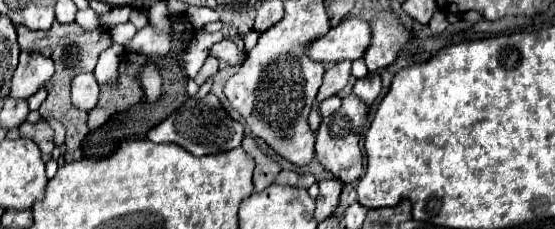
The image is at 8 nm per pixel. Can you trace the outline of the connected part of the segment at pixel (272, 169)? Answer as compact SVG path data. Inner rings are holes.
M245 136L245 138L243 138L241 148L255 160L255 172L253 172L255 192L261 192L261 190L265 190L267 186L271 186L273 180L275 180L275 176L281 172L279 164L273 162L269 156L265 156L265 154L257 148L257 144L255 144L255 140L253 140L251 136Z

